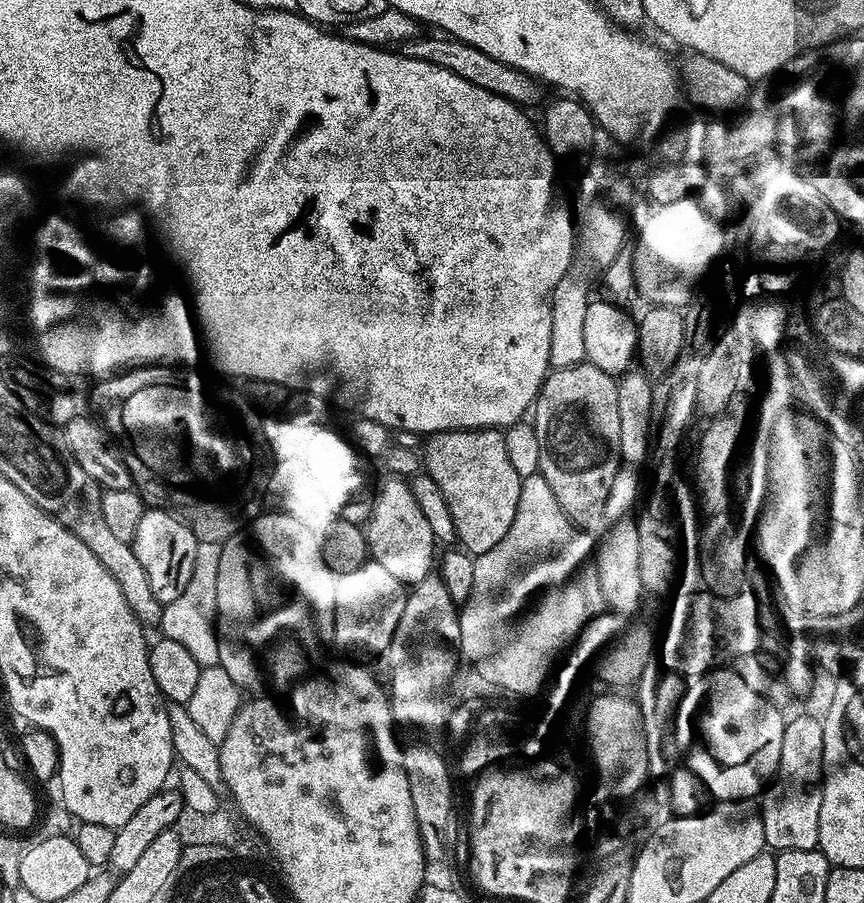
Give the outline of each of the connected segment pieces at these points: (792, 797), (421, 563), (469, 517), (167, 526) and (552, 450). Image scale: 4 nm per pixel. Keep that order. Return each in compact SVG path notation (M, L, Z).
M819 715L817 716L796 716L787 721L784 725L784 733L782 734L782 754L780 761L776 767L774 779L767 785L766 791L763 793L762 801L759 805L760 817L762 818L762 830L764 831L764 843L769 849L776 852L785 852L786 850L814 850L819 848L818 842L818 814L822 811L822 790L824 789L824 721Z
M391 474L385 477L380 485L375 485L372 513L363 525L368 554L371 560L387 569L391 577L411 586L422 582L422 578L433 575L438 560L438 542L434 538L430 522L426 522L426 514L422 514L422 506L418 506L414 498L411 483Z
M475 428L474 430L450 430L449 432L433 432L422 447L422 468L427 476L438 482L438 490L442 490L442 498L446 498L446 506L450 506L450 518L454 518L454 530L459 547L475 558L486 554L486 550L494 550L502 538L506 538L506 530L510 530L514 522L514 514L518 514L518 494L521 478L509 461L506 450L504 432L498 428Z
M148 508L138 522L131 543L134 558L138 558L142 570L146 570L150 590L154 590L154 598L158 598L162 606L174 602L174 598L179 598L182 590L186 590L186 582L190 582L190 573L194 571L194 554L198 554L200 544L185 521L174 515L162 508Z
M587 362L552 368L536 396L534 416L535 412L541 447L539 475L550 482L558 506L570 522L585 530L599 529L605 523L610 486L622 463L617 377Z

